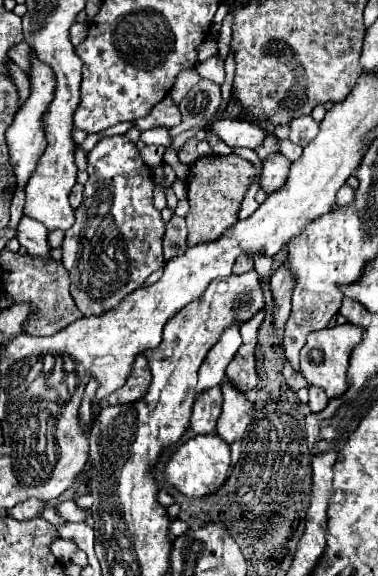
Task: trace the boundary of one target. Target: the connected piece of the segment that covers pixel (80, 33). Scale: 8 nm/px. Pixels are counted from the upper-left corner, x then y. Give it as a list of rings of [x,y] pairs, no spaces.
[[[76,22],[72,24],[72,30],[70,30],[70,38],[72,44],[76,47],[82,43],[82,40],[86,39],[88,34],[88,28],[86,25]]]

